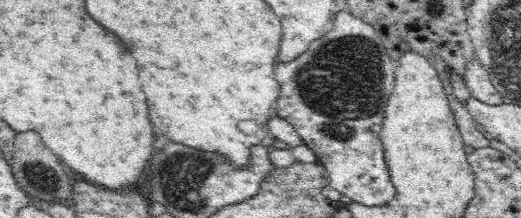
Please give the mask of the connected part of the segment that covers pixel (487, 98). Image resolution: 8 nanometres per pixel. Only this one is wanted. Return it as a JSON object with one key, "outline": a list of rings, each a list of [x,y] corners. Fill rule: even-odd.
{"outline":[[[469,61],[465,67],[465,86],[471,92],[471,98],[478,99],[489,105],[501,104],[503,96],[492,84],[486,69],[479,61]]]}

